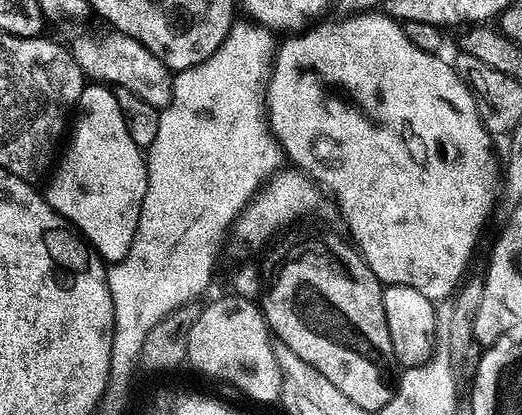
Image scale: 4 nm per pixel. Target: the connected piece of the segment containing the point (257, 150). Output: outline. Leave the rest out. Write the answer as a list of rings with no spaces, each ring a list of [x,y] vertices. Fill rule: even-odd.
[[[251,18],[237,19],[232,25],[230,34],[210,56],[206,62],[202,62],[193,68],[187,68],[185,72],[175,73],[172,77],[172,97],[170,102],[162,109],[159,109],[160,121],[158,122],[158,138],[146,149],[146,159],[148,162],[148,189],[146,198],[142,202],[142,214],[138,218],[138,230],[134,234],[134,242],[130,242],[130,250],[126,258],[122,258],[118,263],[111,265],[107,269],[108,289],[114,302],[114,322],[116,323],[116,333],[112,339],[112,353],[110,354],[110,366],[116,364],[129,364],[131,368],[137,367],[140,360],[142,342],[146,342],[146,334],[166,318],[178,306],[189,303],[193,298],[200,298],[208,288],[208,283],[212,280],[212,271],[216,268],[216,259],[220,256],[220,247],[224,244],[224,239],[228,236],[228,231],[233,231],[235,222],[239,219],[241,212],[252,203],[254,197],[264,186],[276,176],[281,167],[282,153],[280,143],[272,135],[271,128],[268,127],[268,113],[266,111],[266,97],[268,95],[268,79],[272,77],[272,62],[278,47],[278,40],[273,29],[267,28],[265,24],[258,24]]]

